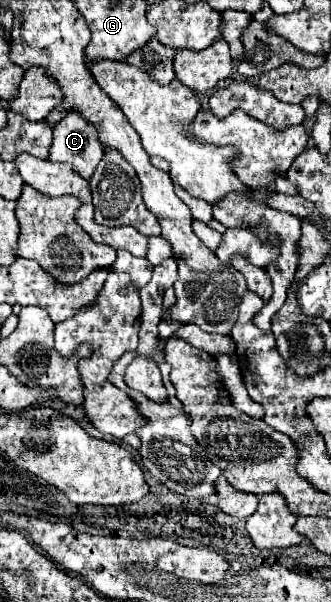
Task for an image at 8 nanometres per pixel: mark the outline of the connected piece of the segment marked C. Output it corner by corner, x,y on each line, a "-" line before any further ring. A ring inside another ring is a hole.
67,115
55,125
49,161
69,163
83,179
91,179
101,157
103,145
95,139
95,127
85,119
79,119
79,115

